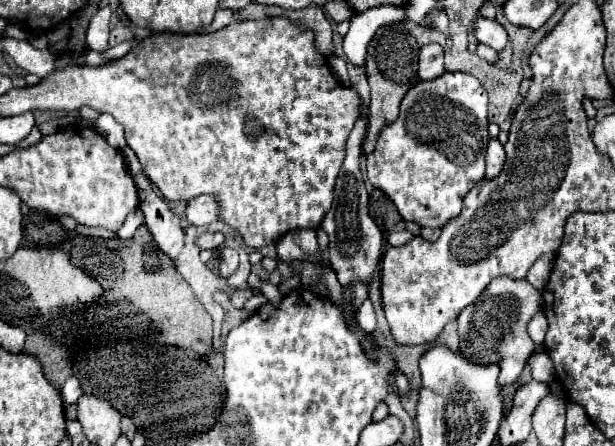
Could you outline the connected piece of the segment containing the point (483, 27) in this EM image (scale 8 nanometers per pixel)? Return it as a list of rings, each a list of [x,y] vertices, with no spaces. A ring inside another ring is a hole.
[[[480,17],[474,23],[474,35],[480,43],[484,43],[496,51],[502,51],[506,47],[506,29],[494,19]]]

